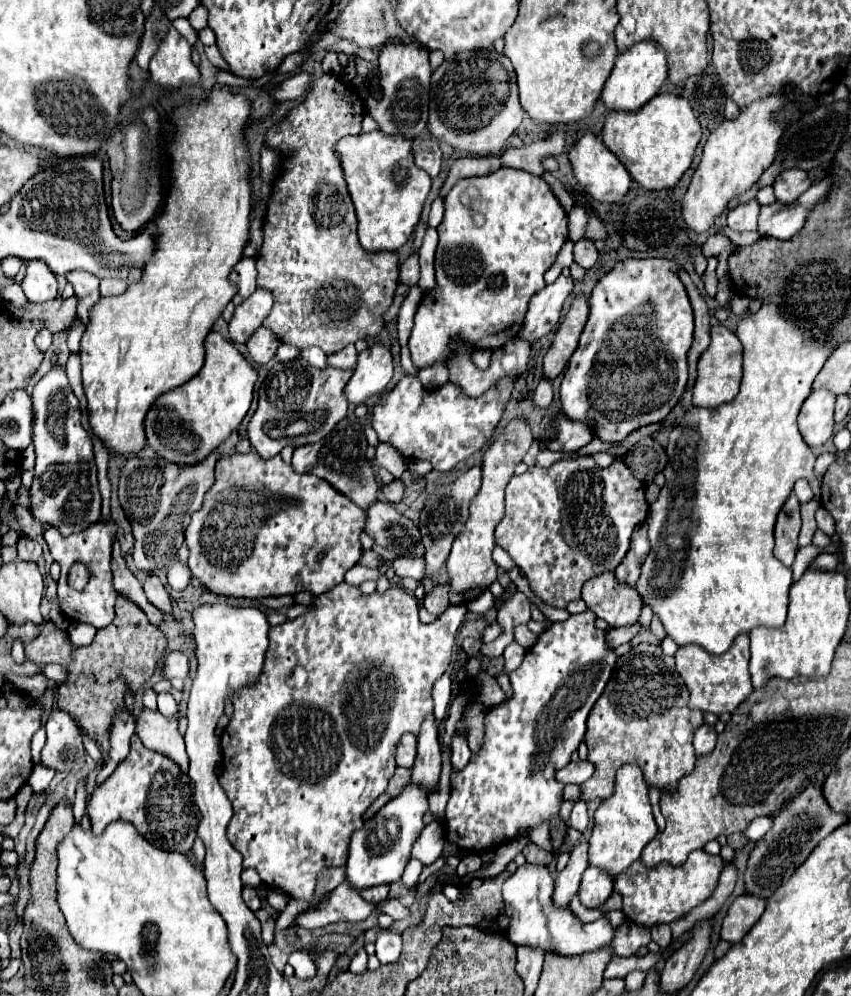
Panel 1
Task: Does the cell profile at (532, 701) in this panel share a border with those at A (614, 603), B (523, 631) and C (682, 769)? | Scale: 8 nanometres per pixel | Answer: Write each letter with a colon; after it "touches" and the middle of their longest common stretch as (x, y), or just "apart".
A: touches (593, 611)
B: touches (533, 644)
C: touches (598, 699)

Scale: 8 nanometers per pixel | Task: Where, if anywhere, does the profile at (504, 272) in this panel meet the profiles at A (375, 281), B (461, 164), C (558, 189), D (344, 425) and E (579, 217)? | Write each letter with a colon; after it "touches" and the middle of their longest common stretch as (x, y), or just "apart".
A: apart
B: touches (470, 176)
C: touches (554, 194)
D: apart
E: touches (567, 225)

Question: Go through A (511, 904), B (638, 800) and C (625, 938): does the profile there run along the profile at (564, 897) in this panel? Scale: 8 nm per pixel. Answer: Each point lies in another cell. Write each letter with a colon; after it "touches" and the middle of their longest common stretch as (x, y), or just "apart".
A: touches (552, 895)
B: touches (587, 853)
C: apart

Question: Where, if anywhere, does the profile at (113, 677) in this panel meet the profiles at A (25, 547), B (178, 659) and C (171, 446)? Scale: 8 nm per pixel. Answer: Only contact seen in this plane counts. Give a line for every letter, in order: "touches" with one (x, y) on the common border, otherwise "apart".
A: apart
B: touches (162, 659)
C: apart

